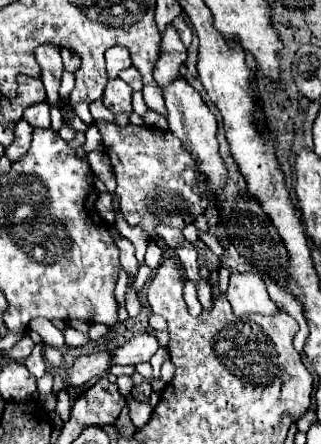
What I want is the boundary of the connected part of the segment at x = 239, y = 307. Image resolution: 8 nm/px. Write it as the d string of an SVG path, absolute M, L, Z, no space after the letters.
M231 272L227 286L227 300L231 302L235 316L247 316L247 314L269 316L277 312L277 304L269 298L263 278L253 272Z

